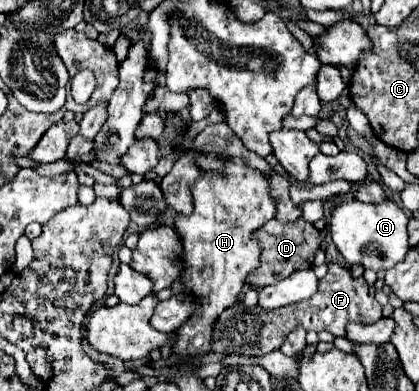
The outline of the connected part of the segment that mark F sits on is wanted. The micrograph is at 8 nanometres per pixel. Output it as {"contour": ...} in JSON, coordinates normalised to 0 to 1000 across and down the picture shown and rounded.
{"contour":[[[804,670],[785,675],[785,691],[776,711],[761,716],[761,742],[747,762],[728,772],[709,772],[680,788],[656,793],[628,793],[623,783],[609,783],[604,793],[585,793],[580,777],[561,777],[556,788],[537,793],[518,829],[513,829],[513,864],[508,864],[508,900],[556,900],[570,905],[575,890],[594,895],[599,910],[628,910],[637,900],[652,900],[671,885],[680,859],[709,839],[723,834],[728,844],[780,844],[795,859],[823,859],[823,829],[828,824],[876,824],[890,829],[909,813],[909,777],[881,757],[876,721],[866,711],[842,711],[833,685],[809,680]]]}

